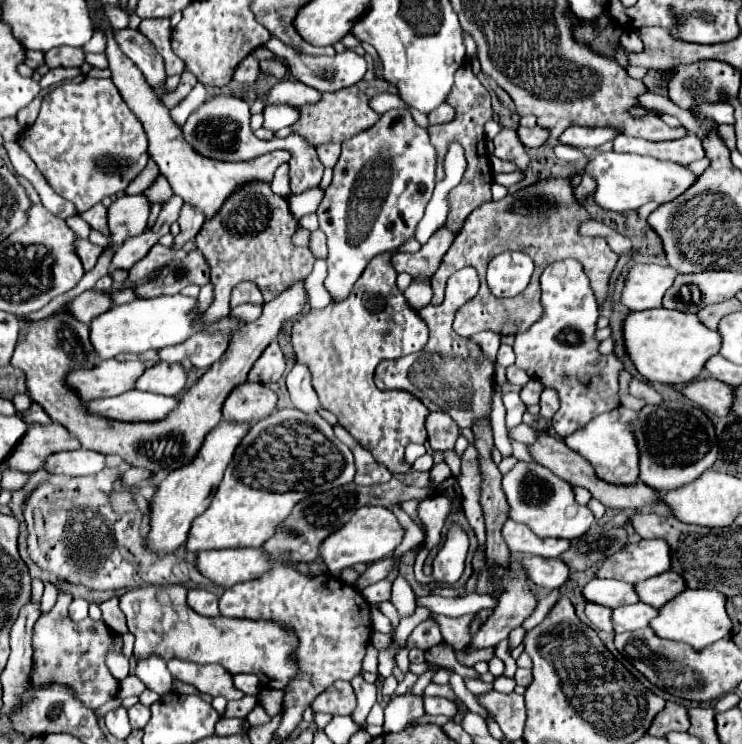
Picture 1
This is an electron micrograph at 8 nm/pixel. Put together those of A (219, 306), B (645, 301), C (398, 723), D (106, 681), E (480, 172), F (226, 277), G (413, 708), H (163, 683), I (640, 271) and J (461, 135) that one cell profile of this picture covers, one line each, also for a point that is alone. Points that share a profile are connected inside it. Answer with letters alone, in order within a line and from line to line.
A F
B I
C G
D
E J
H

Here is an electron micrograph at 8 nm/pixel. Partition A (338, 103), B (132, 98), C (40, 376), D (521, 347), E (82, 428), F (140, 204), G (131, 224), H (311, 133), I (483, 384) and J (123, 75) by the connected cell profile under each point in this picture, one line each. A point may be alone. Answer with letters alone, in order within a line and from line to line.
A H
B J
C E
D
F G
I

